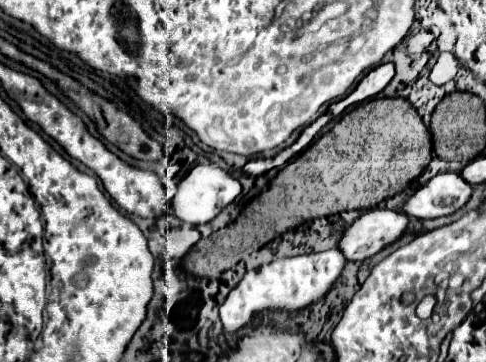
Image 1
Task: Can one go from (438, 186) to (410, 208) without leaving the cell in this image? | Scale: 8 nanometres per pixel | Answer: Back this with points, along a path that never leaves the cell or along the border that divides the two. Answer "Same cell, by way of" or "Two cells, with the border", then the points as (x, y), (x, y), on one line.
Same cell, by way of (424, 200)

